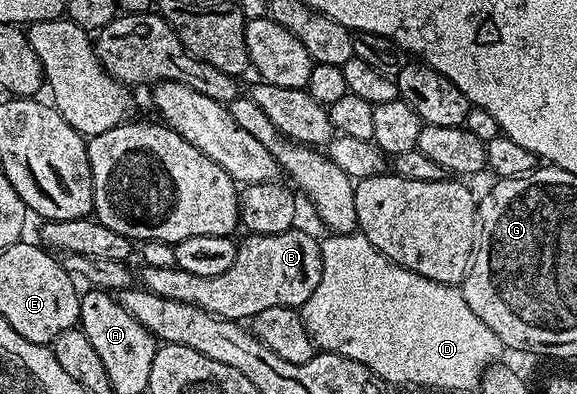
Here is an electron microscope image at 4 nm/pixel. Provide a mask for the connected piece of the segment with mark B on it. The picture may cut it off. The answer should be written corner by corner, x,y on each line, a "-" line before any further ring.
295,226
280,234
247,235
247,240
238,244
236,262
232,262
232,266
228,266
224,274
188,274
188,270
180,270
173,263
167,262
144,269
142,276
140,272
141,283
152,294
160,294
160,298
176,298
180,302
200,306
200,310
208,310
208,314
223,316
226,320
246,322
260,314
260,310
268,310
272,306
301,309
302,305
308,302
308,298
312,298
312,290
320,286
322,246
319,237
314,237
310,232
301,232
300,228

